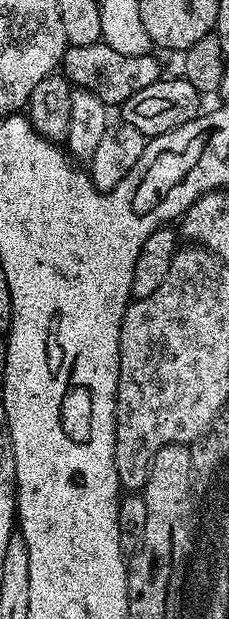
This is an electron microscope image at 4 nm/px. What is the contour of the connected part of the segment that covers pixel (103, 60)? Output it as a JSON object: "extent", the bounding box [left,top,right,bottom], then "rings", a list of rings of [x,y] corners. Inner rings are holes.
{"extent":[63,43,162,107],"rings":[[[104,43],[96,45],[69,45],[63,58],[63,72],[74,86],[93,92],[108,107],[120,107],[129,101],[135,91],[151,87],[151,83],[162,80],[161,65],[153,53],[147,55],[119,55]]]}

